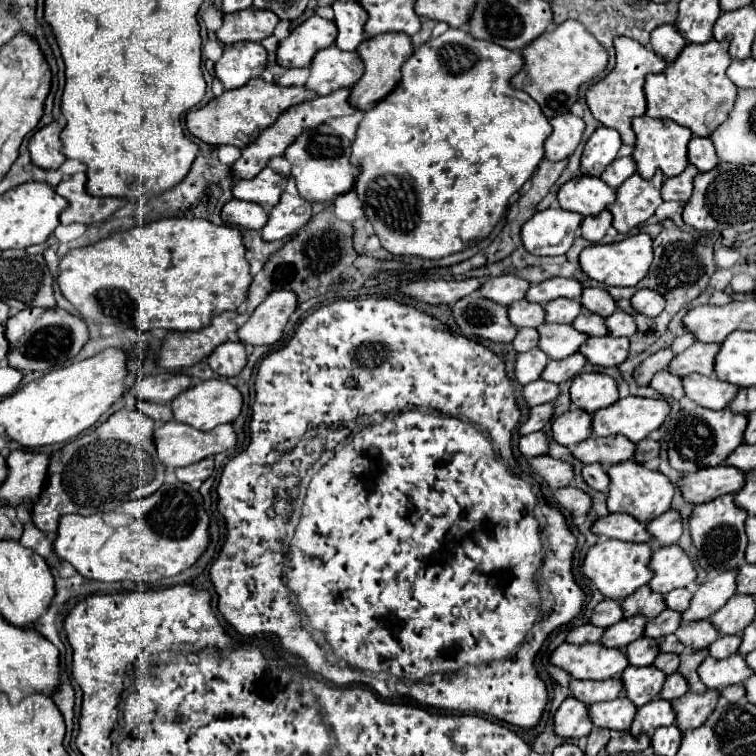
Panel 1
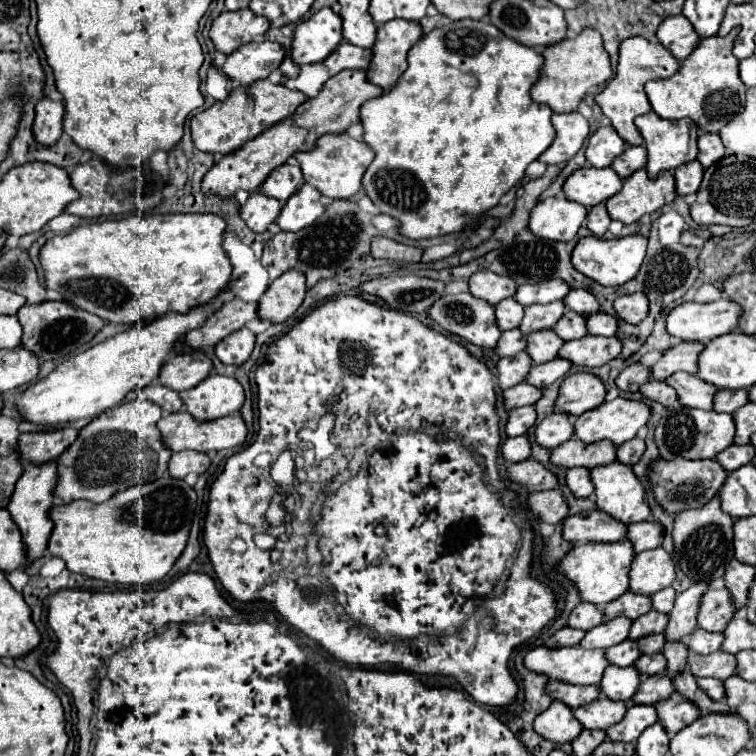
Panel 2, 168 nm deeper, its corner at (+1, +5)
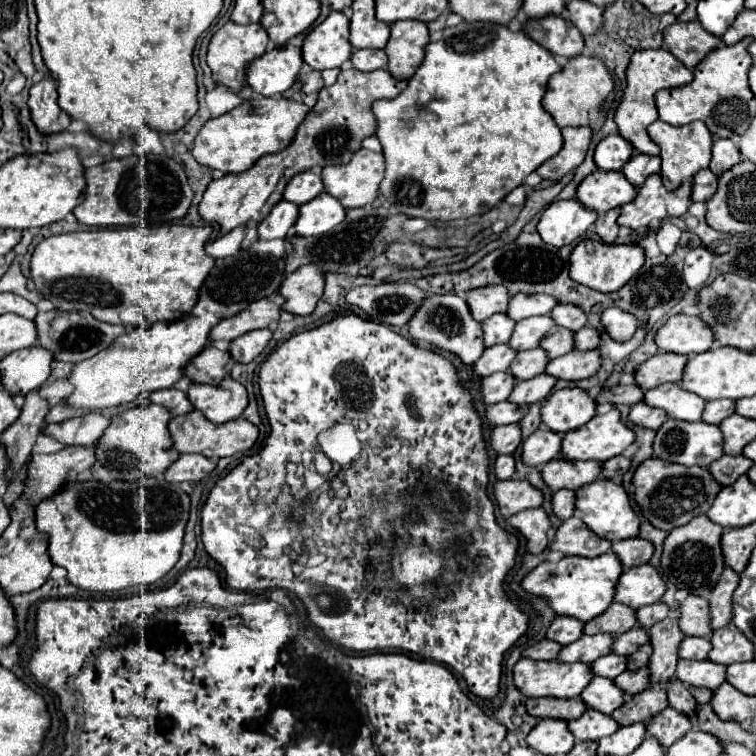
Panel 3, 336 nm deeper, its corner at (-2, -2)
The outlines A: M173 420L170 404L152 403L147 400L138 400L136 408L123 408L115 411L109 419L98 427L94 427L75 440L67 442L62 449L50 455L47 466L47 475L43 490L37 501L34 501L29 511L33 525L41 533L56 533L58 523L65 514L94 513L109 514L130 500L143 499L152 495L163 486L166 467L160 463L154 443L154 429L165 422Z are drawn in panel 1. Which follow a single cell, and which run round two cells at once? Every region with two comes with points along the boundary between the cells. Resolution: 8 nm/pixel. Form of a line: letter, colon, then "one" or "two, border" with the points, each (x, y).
A: two, border (136, 408), (146, 415), (156, 425)

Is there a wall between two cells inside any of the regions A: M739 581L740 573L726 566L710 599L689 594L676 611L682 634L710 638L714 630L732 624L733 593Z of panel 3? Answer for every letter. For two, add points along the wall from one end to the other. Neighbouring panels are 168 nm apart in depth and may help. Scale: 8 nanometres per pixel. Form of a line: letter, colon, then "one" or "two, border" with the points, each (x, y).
A: two, border (708, 600), (709, 626), (713, 630)

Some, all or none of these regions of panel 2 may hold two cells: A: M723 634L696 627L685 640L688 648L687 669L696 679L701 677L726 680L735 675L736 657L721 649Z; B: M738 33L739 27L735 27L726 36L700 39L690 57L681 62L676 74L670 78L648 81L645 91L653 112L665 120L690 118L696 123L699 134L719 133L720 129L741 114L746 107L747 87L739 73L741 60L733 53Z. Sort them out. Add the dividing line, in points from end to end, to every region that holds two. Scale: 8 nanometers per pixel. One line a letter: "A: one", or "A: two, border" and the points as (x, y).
A: two, border (721, 649), (705, 654), (689, 651)
B: one

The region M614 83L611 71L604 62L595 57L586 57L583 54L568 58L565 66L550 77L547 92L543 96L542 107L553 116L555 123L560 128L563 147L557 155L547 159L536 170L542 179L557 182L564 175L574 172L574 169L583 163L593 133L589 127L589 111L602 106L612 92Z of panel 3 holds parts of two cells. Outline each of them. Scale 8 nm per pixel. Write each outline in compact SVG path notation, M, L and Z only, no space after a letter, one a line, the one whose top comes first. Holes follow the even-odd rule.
M580 54L568 58L565 66L550 77L542 107L553 116L559 128L589 126L589 111L602 106L612 92L614 83L611 71L604 62Z
M589 126L560 128L563 147L536 170L542 179L557 182L564 175L574 172L585 160L591 143L592 130Z

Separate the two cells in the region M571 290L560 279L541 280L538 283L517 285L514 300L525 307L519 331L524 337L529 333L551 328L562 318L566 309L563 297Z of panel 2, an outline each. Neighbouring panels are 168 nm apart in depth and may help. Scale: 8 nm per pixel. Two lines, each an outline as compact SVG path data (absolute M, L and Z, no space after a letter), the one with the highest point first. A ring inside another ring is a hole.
M560 279L541 280L538 283L525 283L517 285L514 300L517 300L522 306L533 306L534 304L550 304L557 301L563 301L571 290L568 284Z
M563 301L527 306L524 310L522 323L519 324L519 331L524 337L528 337L529 333L551 328L559 318L562 318L565 309Z

